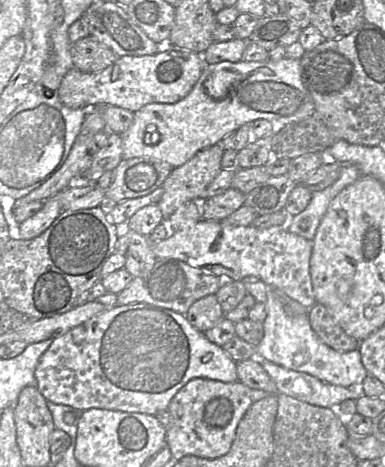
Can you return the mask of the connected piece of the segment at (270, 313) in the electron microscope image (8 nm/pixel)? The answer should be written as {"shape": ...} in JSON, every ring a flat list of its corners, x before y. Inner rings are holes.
{"shape":[[267,288,267,316,263,322,264,336,255,348,265,360,296,372,306,373,325,383,349,387,362,384,368,375,361,362,358,348,346,353,340,353,324,344,310,326,308,314,298,316,288,315,278,294]]}

